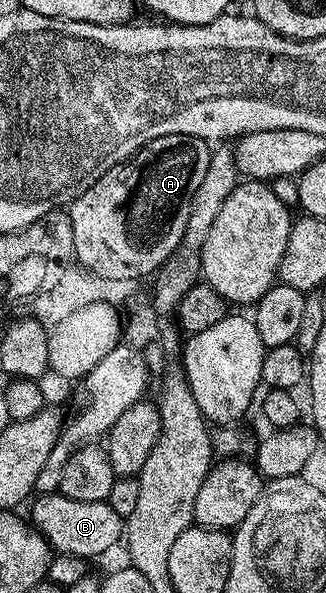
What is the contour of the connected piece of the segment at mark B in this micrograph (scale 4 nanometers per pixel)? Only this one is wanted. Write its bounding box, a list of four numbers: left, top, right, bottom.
[31,491,126,559]

